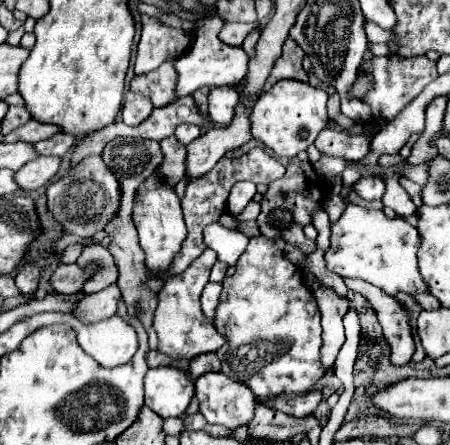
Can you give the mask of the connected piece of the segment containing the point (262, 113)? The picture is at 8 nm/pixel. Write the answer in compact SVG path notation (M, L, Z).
M279 80L251 110L251 134L279 158L295 158L301 150L307 150L327 122L327 92L297 80Z

